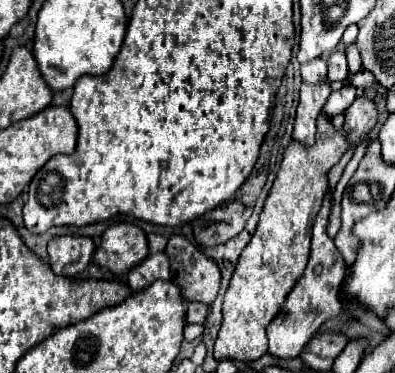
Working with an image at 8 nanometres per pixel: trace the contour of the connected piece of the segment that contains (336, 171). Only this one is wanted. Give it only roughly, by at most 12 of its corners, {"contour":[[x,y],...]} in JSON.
{"contour":[[350,149],[329,170],[328,182],[332,191],[340,181],[355,149]]}

